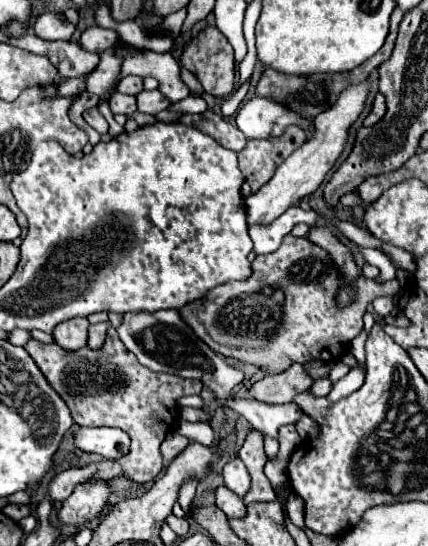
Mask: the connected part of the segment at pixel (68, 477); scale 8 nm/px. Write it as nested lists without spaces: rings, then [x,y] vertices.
[[[115,328],[109,330],[105,344],[97,350],[85,346],[77,352],[71,352],[57,344],[43,344],[35,338],[27,342],[25,350],[35,360],[35,364],[39,366],[39,370],[43,372],[51,388],[65,400],[75,424],[121,428],[131,438],[131,448],[127,456],[91,462],[81,470],[65,470],[61,472],[59,480],[55,476],[53,482],[49,484],[49,496],[53,500],[67,500],[73,494],[73,490],[79,484],[89,482],[89,478],[111,480],[117,476],[125,476],[137,484],[145,484],[161,472],[163,462],[161,462],[159,446],[165,440],[167,432],[173,432],[177,428],[179,422],[177,400],[183,396],[199,394],[203,382],[185,380],[181,376],[173,376],[165,372],[153,372],[141,366],[135,354],[125,348]]]

